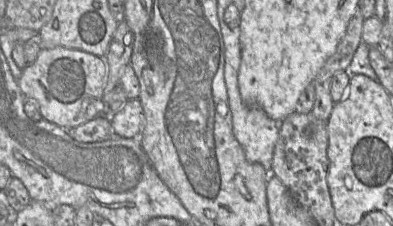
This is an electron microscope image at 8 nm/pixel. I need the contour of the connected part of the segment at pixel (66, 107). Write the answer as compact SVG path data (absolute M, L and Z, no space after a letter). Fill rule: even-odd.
M55 47L42 48L36 61L22 70L17 84L26 99L35 101L43 119L70 130L103 114L106 81L105 58L82 50Z

